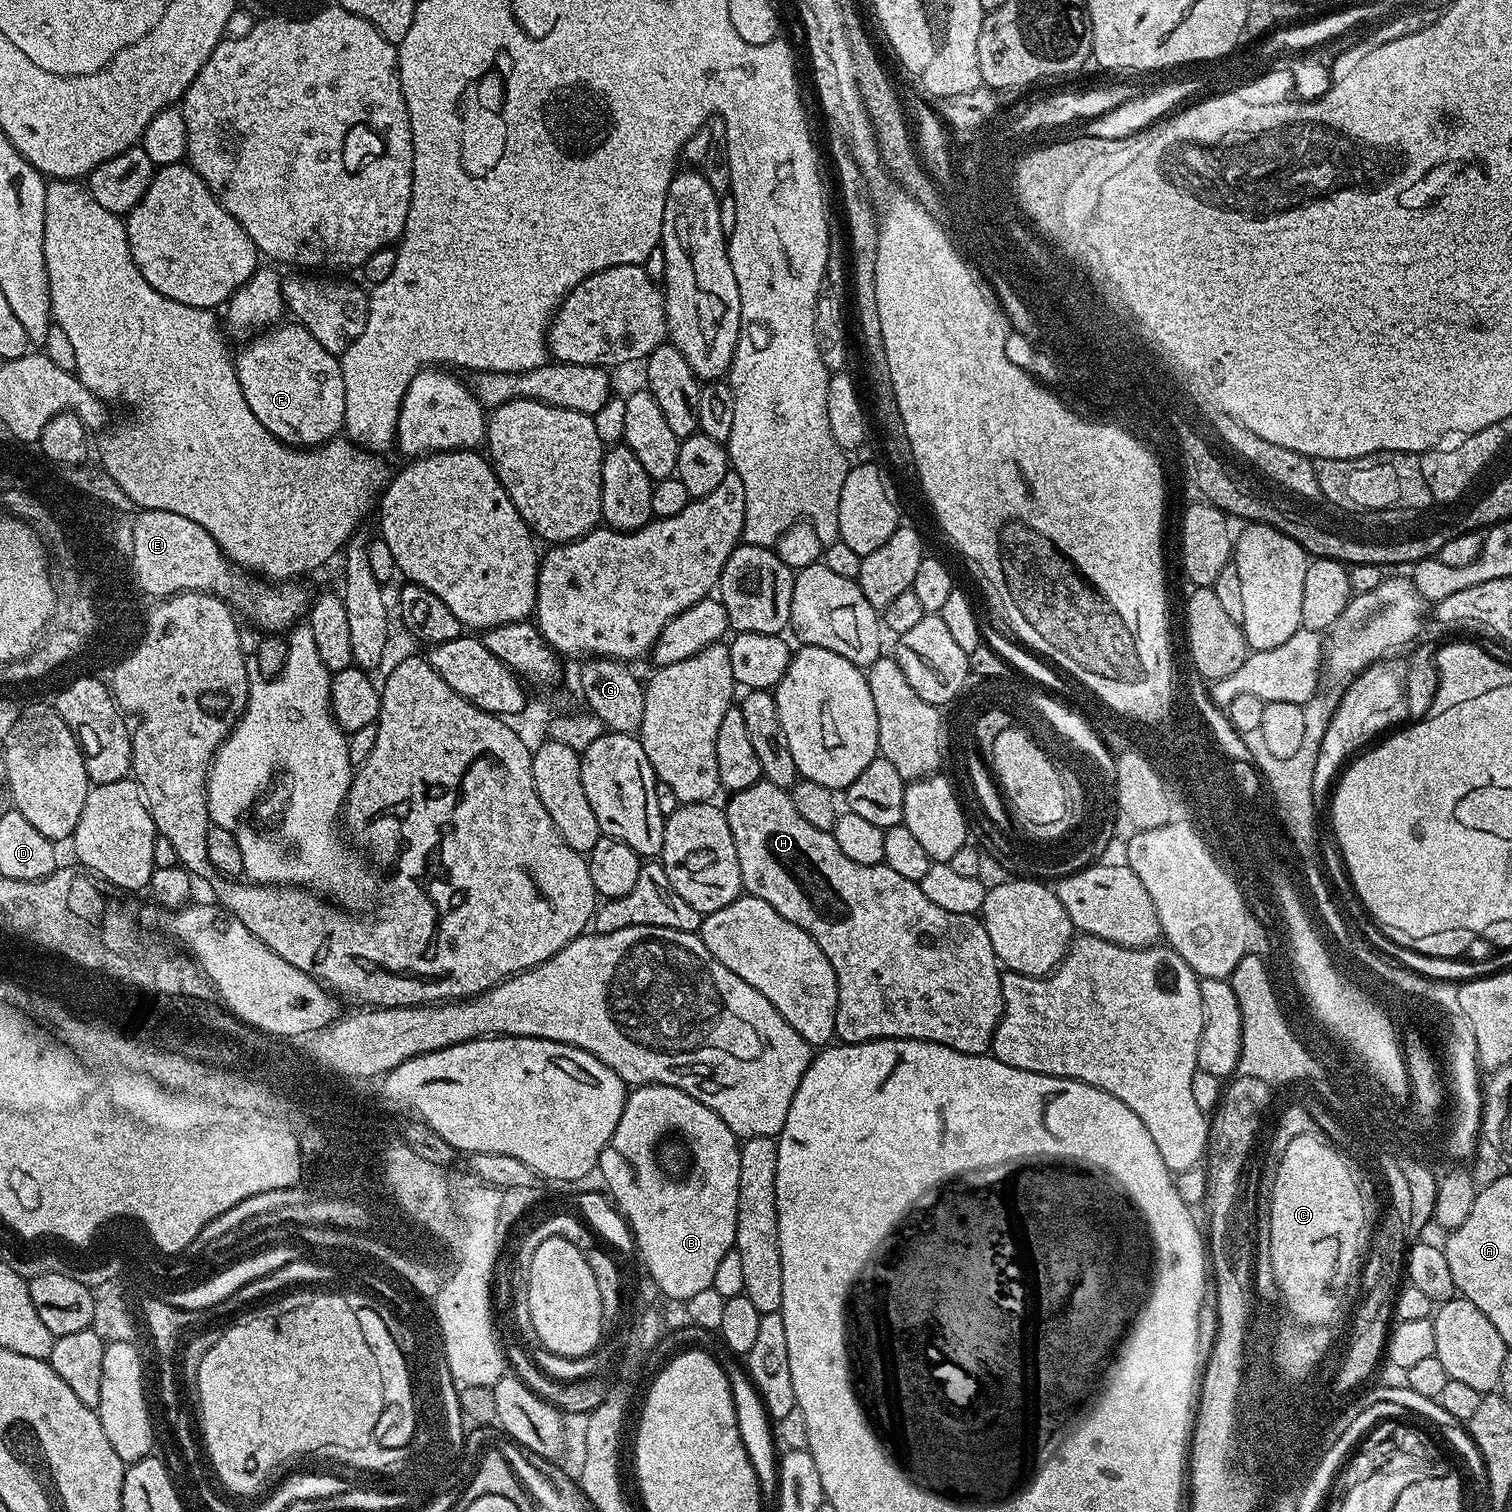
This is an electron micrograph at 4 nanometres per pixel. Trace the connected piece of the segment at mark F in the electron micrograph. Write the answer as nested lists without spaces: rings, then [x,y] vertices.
[[[297,322],[277,323],[259,334],[240,353],[235,353],[234,367],[236,377],[242,386],[242,394],[246,398],[246,406],[254,410],[254,418],[274,434],[283,444],[291,444],[294,448],[315,448],[327,440],[339,437],[344,427],[346,414],[346,386],[342,382],[342,370],[338,356],[326,350],[317,338]]]

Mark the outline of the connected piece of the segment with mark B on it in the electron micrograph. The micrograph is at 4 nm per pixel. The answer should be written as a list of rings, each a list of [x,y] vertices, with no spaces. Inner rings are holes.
[[[642,1084],[627,1093],[622,1118],[618,1118],[618,1126],[600,1155],[598,1172],[608,1183],[607,1195],[627,1220],[635,1237],[639,1259],[651,1265],[660,1286],[672,1296],[690,1299],[694,1294],[711,1288],[718,1262],[733,1251],[739,1169],[738,1138],[730,1126],[710,1110],[710,1106],[702,1106],[702,1102],[674,1086]]]

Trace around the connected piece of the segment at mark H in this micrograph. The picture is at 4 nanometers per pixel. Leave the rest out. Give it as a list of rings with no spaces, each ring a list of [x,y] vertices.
[[[761,778],[757,784],[750,786],[741,792],[733,792],[727,797],[726,811],[730,830],[734,834],[734,842],[738,850],[738,870],[742,874],[744,883],[743,891],[750,896],[762,898],[762,902],[770,902],[786,922],[794,922],[826,954],[830,966],[836,975],[838,986],[838,1002],[840,1007],[836,1009],[836,1034],[835,1039],[841,1044],[861,1044],[871,1040],[925,1040],[942,1046],[950,1046],[962,1054],[974,1054],[983,1056],[991,1049],[992,1036],[996,1033],[996,1027],[1000,1016],[1004,1013],[1004,999],[1002,998],[1002,986],[1000,985],[1000,973],[1002,965],[996,959],[994,946],[990,946],[990,934],[986,934],[983,919],[976,914],[950,914],[950,910],[942,910],[935,902],[930,902],[926,894],[922,894],[919,883],[910,878],[902,878],[883,864],[874,866],[862,866],[853,862],[838,850],[838,842],[831,832],[818,830],[818,826],[810,826],[798,809],[794,807],[791,795],[785,789],[774,786],[770,781]]]

